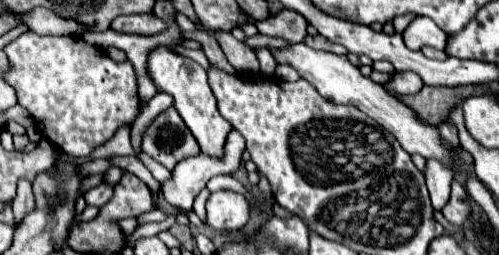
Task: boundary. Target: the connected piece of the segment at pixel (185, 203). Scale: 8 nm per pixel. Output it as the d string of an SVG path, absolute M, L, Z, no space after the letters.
M230 131L228 133L228 139L224 145L224 155L221 158L210 157L204 153L199 155L188 157L184 161L180 161L174 171L172 171L172 179L162 183L162 193L164 193L164 199L180 209L192 209L192 203L194 203L194 197L206 187L208 179L217 175L232 175L238 167L240 167L240 161L242 161L242 151L244 151L244 137L238 133L238 131Z

